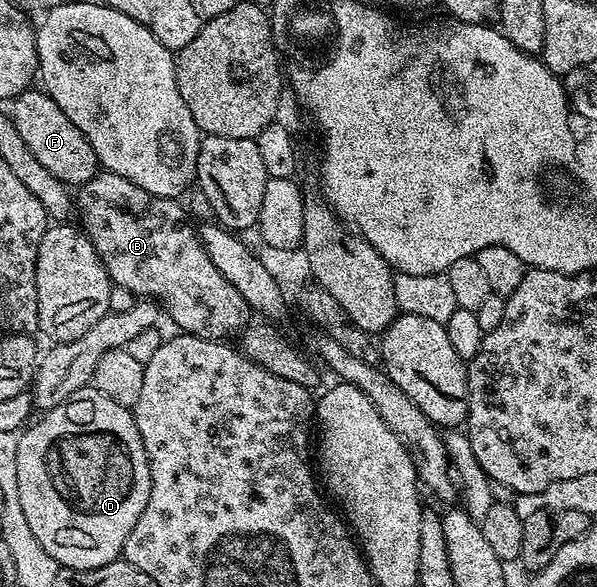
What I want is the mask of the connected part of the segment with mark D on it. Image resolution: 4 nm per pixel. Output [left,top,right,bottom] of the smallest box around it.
[16,386,150,568]

